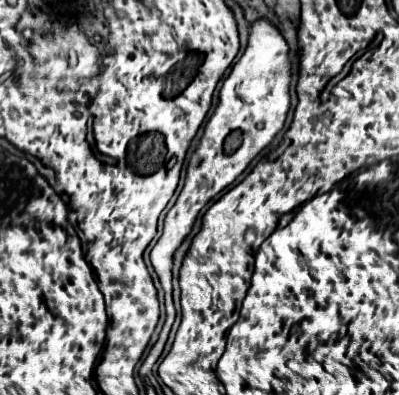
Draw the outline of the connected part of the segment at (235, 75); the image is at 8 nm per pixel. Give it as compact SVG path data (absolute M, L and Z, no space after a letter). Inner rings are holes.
M258 19L250 27L250 41L244 51L244 55L238 59L238 63L232 67L228 79L222 83L218 105L208 119L204 127L204 135L196 147L196 151L190 155L188 169L186 169L186 183L178 195L176 205L168 211L164 219L164 233L158 239L156 247L150 253L152 267L162 283L162 289L166 293L166 321L158 335L158 341L150 349L148 357L144 359L140 367L140 377L148 379L152 375L152 365L158 361L164 343L168 339L170 327L174 323L176 311L172 303L172 261L176 249L182 245L182 241L190 235L196 217L200 211L228 185L232 185L244 169L250 165L250 161L276 137L276 133L282 129L286 121L286 113L290 107L290 63L288 63L288 43L280 35L280 31L266 19ZM232 131L242 131L242 145L234 155L224 155L222 145L224 137Z

